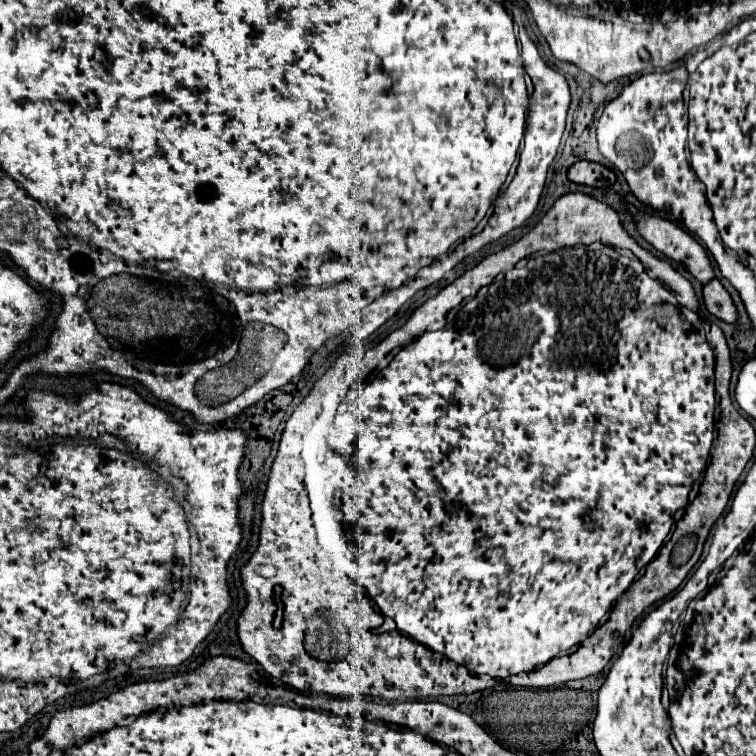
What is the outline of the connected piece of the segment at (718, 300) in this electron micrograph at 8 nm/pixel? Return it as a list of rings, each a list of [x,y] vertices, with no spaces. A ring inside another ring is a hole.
[[[711,280],[703,286],[703,300],[707,310],[723,322],[737,322],[737,308],[729,296],[729,292],[721,286],[719,280]]]

